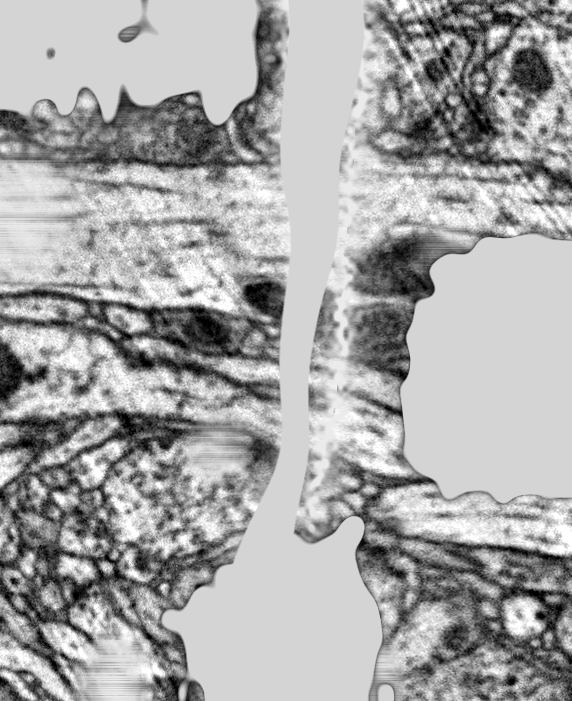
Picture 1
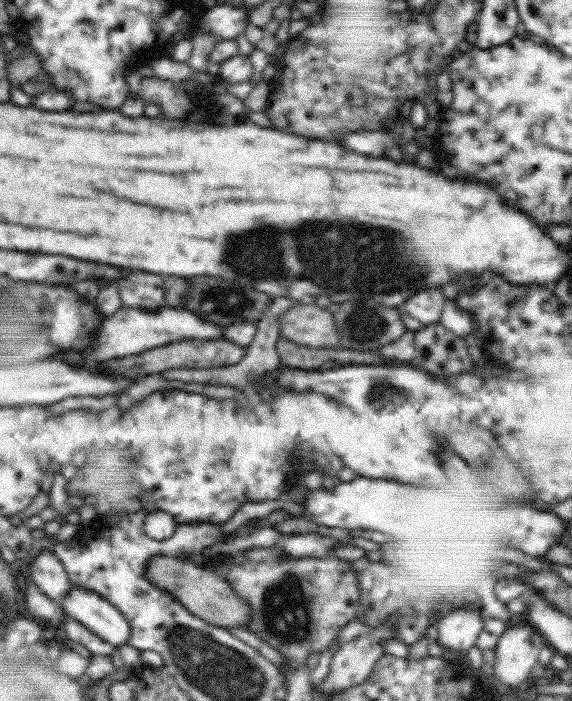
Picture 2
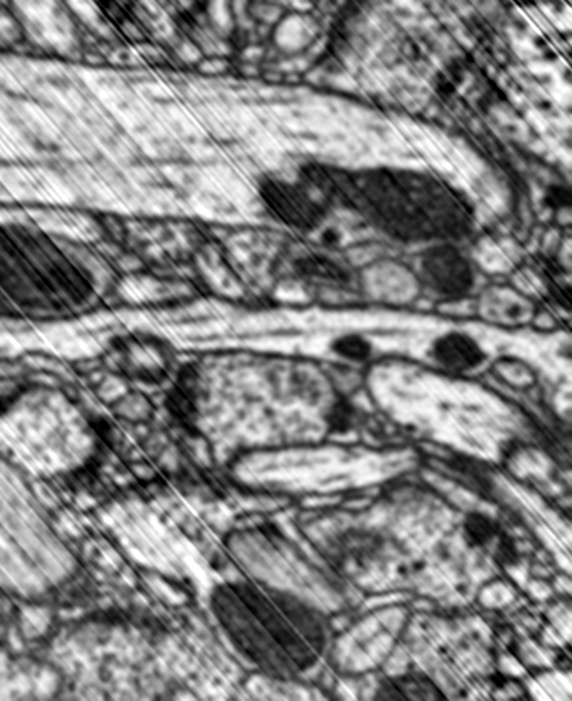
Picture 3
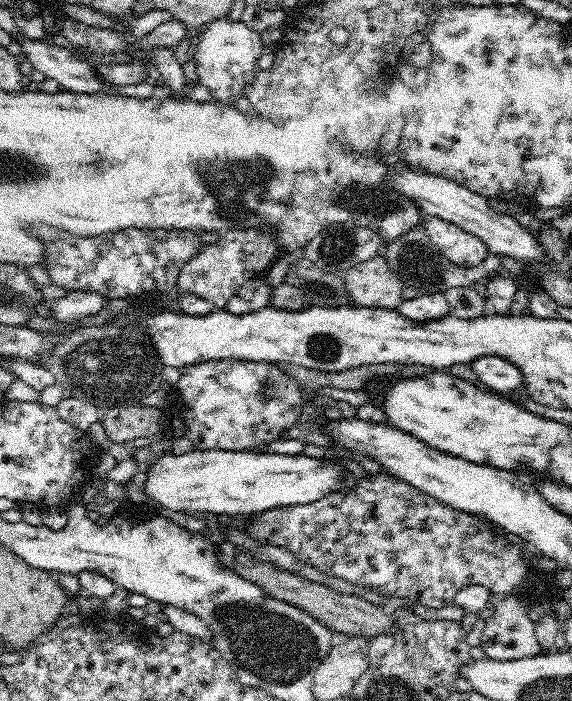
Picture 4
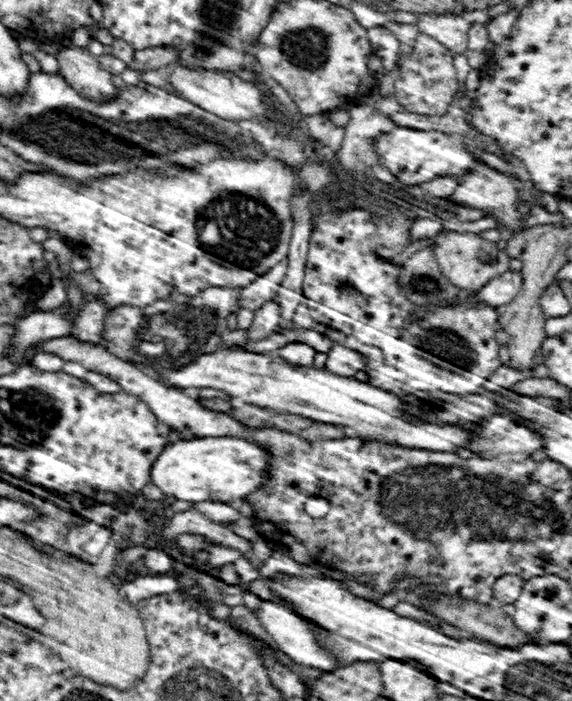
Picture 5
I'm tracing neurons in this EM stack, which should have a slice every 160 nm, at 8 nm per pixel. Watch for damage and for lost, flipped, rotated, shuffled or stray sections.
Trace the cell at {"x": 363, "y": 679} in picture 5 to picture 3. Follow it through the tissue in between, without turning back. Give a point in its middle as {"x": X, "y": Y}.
{"x": 368, "y": 642}

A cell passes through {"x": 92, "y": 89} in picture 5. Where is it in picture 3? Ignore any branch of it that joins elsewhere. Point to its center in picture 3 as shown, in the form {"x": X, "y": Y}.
{"x": 46, "y": 21}

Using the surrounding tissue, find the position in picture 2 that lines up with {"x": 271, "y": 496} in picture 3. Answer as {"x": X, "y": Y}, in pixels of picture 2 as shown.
{"x": 228, "y": 533}

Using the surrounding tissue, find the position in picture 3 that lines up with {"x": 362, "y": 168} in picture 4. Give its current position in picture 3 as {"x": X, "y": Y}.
{"x": 401, "y": 163}

